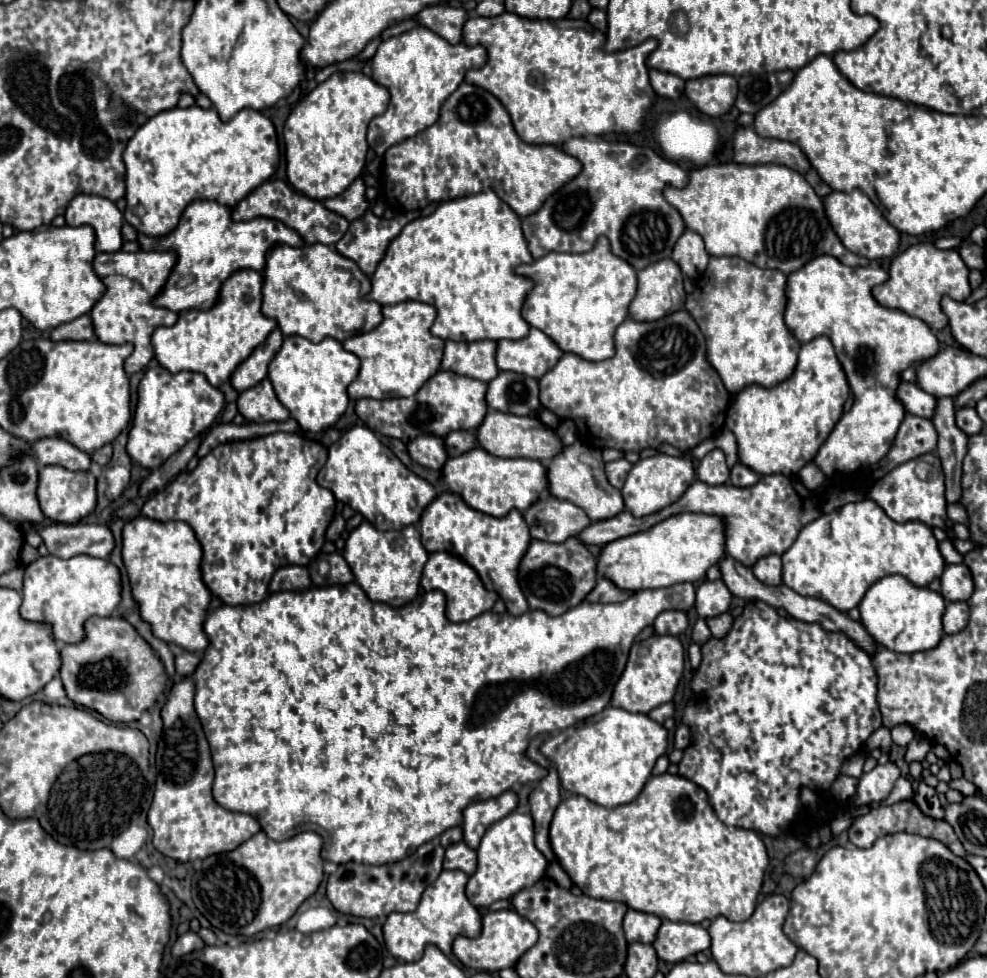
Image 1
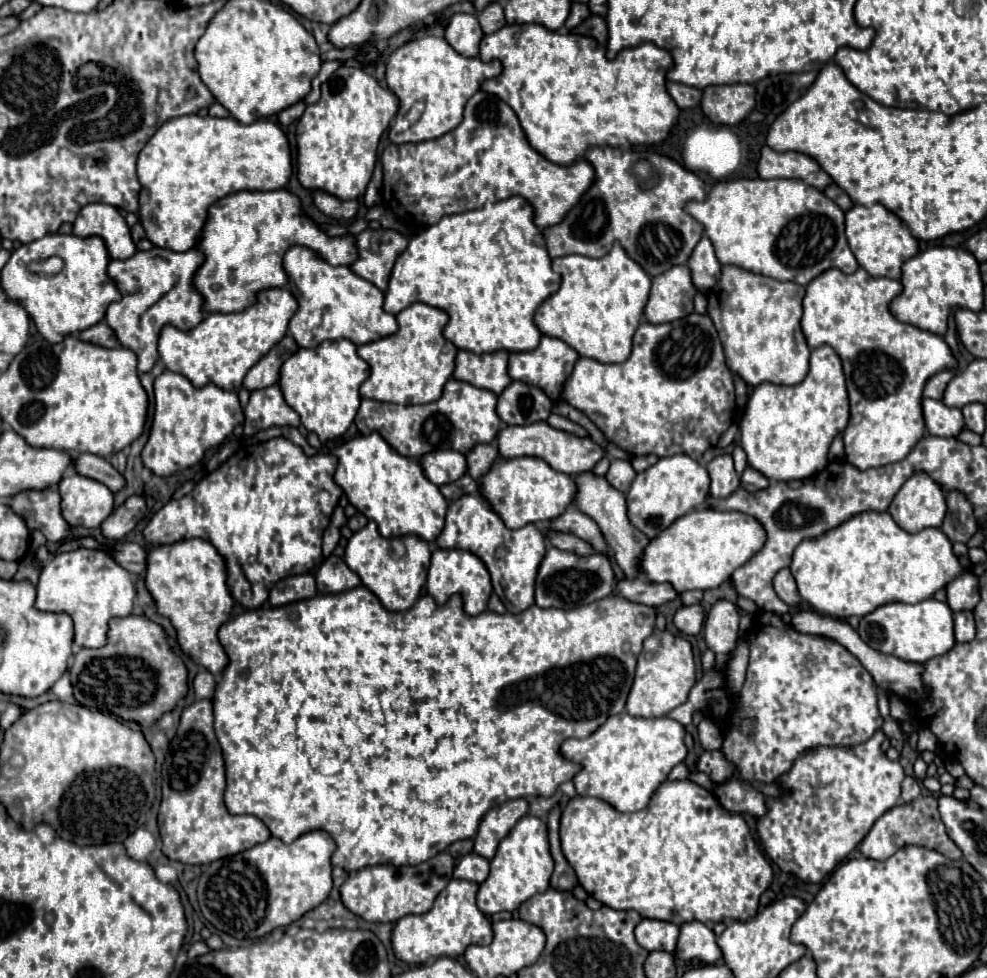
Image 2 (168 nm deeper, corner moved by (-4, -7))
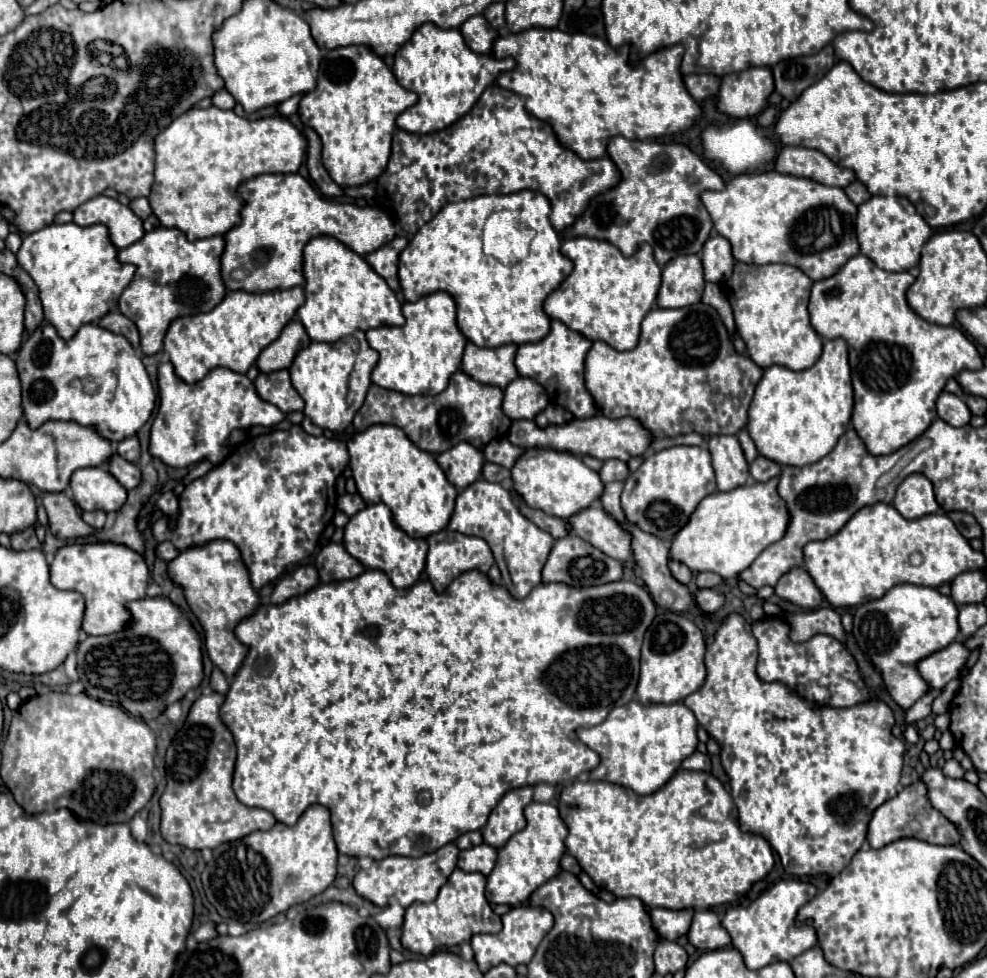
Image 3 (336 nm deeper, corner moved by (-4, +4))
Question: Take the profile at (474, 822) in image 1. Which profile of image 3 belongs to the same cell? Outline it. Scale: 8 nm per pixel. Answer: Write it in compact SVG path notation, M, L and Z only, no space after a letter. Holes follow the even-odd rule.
M518 787L504 793L498 805L492 809L482 839L486 845L500 849L514 833L526 827L524 807L532 801L532 787Z

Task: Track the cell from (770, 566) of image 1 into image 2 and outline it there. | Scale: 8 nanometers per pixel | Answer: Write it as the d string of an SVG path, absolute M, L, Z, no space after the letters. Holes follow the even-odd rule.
M788 568L780 570L774 578L774 590L778 594L778 598L788 604L788 606L804 606L804 600L802 596L798 594L798 588L796 588L796 582L794 582L794 576Z

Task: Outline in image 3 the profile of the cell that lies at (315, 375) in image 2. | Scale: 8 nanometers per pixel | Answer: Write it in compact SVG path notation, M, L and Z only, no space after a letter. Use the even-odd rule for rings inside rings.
M354 331L334 343L316 343L300 349L290 365L290 377L294 389L304 399L304 415L322 429L344 431L356 411L362 407L366 391L370 387L370 373L378 361L378 353L370 349L362 331Z

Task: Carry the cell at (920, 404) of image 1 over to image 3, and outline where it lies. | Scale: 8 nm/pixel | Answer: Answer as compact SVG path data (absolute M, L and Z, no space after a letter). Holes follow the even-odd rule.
M942 391L938 395L938 401L936 401L936 413L942 421L950 423L952 427L964 427L968 421L970 421L970 409L966 407L966 403L952 395L952 393L946 393Z

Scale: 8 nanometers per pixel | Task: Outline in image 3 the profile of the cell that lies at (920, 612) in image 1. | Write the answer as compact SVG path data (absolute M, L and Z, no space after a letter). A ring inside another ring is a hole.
M896 585L884 597L860 605L854 613L854 639L880 667L890 697L908 709L916 699L926 695L926 681L918 681L916 663L926 655L944 649L958 637L958 607L938 589L920 585Z

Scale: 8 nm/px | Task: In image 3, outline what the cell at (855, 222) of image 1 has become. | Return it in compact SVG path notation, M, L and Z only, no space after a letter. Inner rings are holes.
M870 197L862 205L858 205L856 215L856 237L860 245L860 253L872 259L880 269L886 271L910 271L916 267L920 259L922 245L932 235L928 223L916 213L914 205L904 197Z

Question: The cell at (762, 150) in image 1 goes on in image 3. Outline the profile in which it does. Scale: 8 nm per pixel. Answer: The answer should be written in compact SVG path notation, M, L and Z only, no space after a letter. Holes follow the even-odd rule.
M782 147L776 157L776 171L796 177L808 177L822 185L834 187L846 187L854 181L854 173L850 169L838 167L822 151L808 147Z

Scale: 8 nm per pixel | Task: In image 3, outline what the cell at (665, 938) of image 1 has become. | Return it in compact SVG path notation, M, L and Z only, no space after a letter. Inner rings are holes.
M696 911L688 931L688 941L702 951L714 951L730 945L728 931L720 925L720 919L712 911Z

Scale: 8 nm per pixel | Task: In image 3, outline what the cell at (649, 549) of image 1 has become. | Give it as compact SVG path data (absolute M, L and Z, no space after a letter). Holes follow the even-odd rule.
M778 479L768 483L756 483L752 487L742 485L734 491L712 493L704 497L688 523L670 541L670 559L684 563L692 573L712 571L724 579L738 577L768 545L778 541L788 527L786 505L776 493Z

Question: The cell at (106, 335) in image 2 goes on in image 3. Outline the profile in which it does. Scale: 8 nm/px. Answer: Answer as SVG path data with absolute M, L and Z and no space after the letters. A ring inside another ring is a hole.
M110 311L108 315L104 315L100 321L98 321L98 327L102 329L108 329L112 333L118 333L118 335L124 335L136 349L140 345L140 337L138 337L138 331L136 331L136 325L124 317L120 311Z

